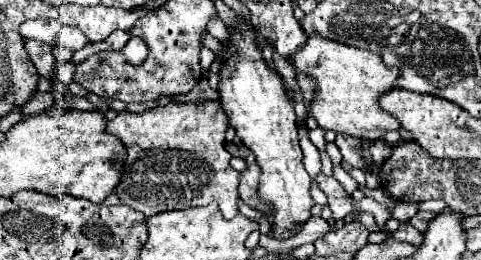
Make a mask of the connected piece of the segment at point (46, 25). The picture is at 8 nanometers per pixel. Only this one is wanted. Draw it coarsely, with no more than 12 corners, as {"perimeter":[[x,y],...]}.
{"perimeter":[[27,19],[19,33],[55,45],[57,19]]}

